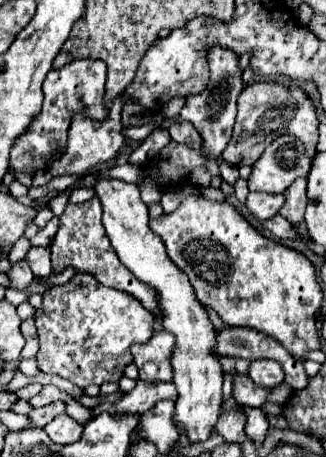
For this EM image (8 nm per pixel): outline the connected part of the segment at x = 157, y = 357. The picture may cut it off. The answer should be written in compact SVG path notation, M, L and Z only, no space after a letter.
M158 330L150 342L146 344L134 344L130 348L132 356L134 356L134 364L138 368L142 368L142 364L146 360L152 360L158 366L158 380L170 382L172 380L172 354L174 354L174 346L176 346L176 338L172 338L172 334L164 334L164 330Z

